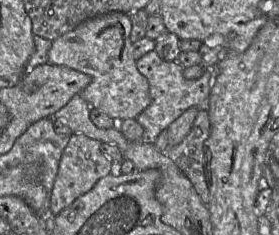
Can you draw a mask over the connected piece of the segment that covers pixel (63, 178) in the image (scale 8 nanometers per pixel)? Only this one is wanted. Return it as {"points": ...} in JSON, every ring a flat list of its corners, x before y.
{"points":[[72,133,64,148,58,167,58,172,50,192,50,214,58,215,72,204,78,197,87,193,102,177,112,173,118,175,113,168,113,162,100,150,101,141,89,138,81,133]]}

